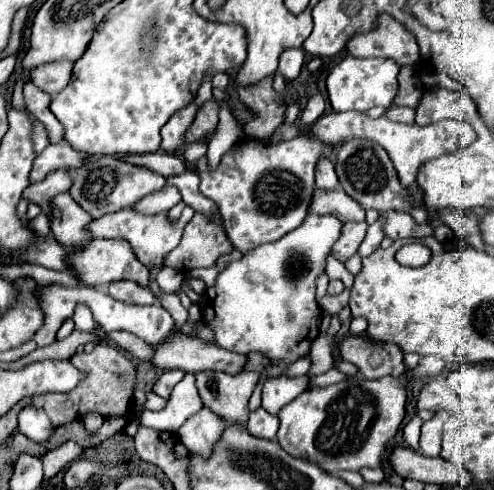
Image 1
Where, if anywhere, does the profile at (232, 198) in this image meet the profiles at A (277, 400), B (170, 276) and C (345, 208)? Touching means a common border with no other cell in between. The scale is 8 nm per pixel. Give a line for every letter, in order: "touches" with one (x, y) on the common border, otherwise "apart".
A: apart
B: apart
C: touches (311, 201)

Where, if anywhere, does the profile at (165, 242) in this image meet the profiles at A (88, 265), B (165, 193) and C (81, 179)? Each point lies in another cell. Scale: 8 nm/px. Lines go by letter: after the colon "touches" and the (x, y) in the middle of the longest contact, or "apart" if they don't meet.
A: touches (128, 243)
B: touches (144, 214)
C: touches (112, 212)

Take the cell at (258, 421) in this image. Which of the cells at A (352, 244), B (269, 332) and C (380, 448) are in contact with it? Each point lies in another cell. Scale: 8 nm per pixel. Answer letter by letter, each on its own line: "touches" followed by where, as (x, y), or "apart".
A: apart
B: apart
C: touches (278, 426)

